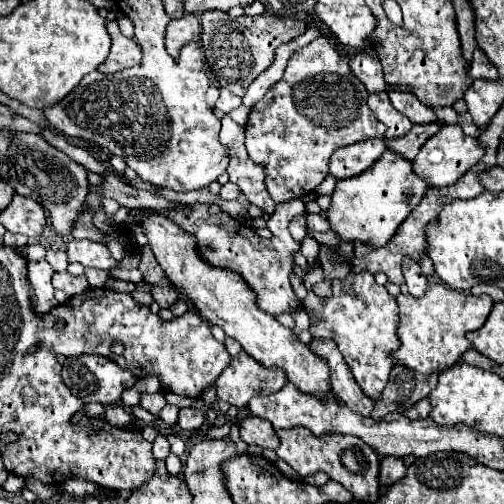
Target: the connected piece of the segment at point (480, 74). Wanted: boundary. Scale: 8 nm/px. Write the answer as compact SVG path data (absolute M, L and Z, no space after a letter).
M475 49L469 73L471 73L473 79L489 79L489 81L495 81L497 79L495 65L491 65L491 61L487 61L487 57L483 57L483 51L481 49Z

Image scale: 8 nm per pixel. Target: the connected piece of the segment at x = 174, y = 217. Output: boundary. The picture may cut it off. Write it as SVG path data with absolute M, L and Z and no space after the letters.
M301 199L283 201L277 205L275 213L269 219L269 229L273 233L271 239L261 239L251 229L243 227L239 221L223 213L217 205L191 205L191 207L179 205L179 209L161 211L161 213L197 239L199 255L207 263L215 267L227 265L231 271L237 271L239 275L243 275L243 279L251 283L251 289L257 293L257 303L263 311L267 311L269 315L281 315L281 313L295 313L305 309L303 301L297 299L297 295L293 293L293 287L289 281L289 275L293 273L293 267L295 267L293 255L301 249L301 245L291 237L287 229L293 217L305 215L305 205Z

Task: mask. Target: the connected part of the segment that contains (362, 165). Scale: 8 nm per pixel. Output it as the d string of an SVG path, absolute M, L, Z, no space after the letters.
M361 141L359 145L337 149L329 161L329 173L337 179L361 175L379 159L383 151L383 141Z

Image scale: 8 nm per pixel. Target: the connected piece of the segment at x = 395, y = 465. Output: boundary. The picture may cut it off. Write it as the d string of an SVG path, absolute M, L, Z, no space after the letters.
M383 457L381 459L381 471L379 471L381 485L393 485L405 473L407 473L407 467L405 467L403 459L399 459L399 457Z

